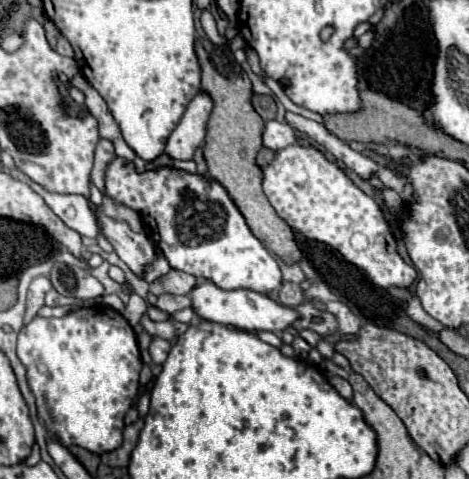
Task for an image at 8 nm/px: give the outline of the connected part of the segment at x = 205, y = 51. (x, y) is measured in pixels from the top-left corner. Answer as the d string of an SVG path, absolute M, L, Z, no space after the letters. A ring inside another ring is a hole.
M196 38L196 56L202 68L202 86L200 90L206 92L214 108L210 112L208 124L206 124L206 138L204 138L204 160L208 166L208 176L216 182L220 182L228 196L234 200L238 210L242 212L248 228L252 234L276 256L284 258L286 262L298 262L302 258L302 252L294 240L294 234L290 226L274 212L270 202L266 200L262 192L262 170L254 162L258 150L262 148L262 128L264 122L256 114L256 110L250 104L252 96L252 84L242 70L242 66L234 60L230 46L214 46L204 38Z

